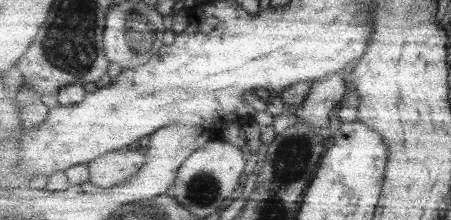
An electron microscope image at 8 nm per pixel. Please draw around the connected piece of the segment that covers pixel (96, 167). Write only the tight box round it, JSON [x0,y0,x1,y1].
[90,148,147,188]

